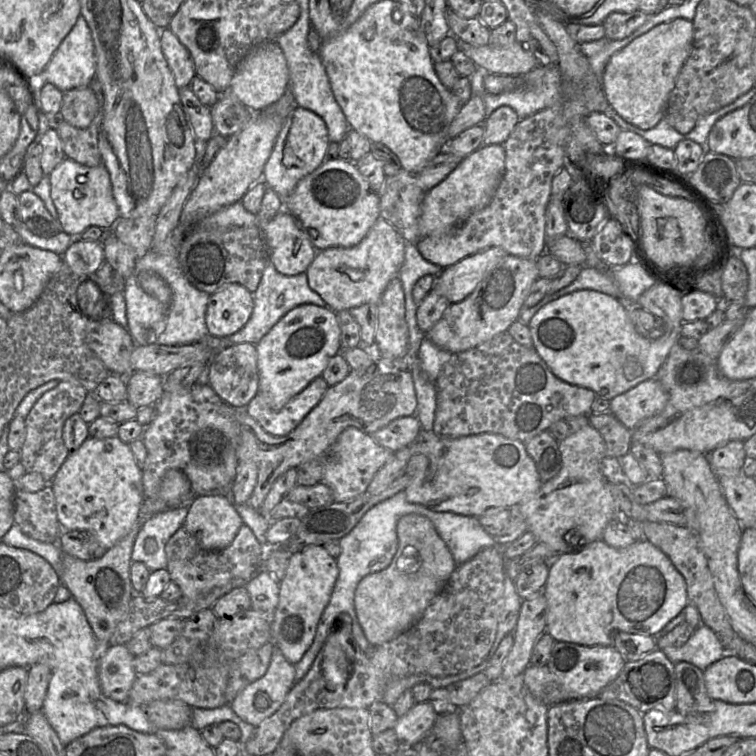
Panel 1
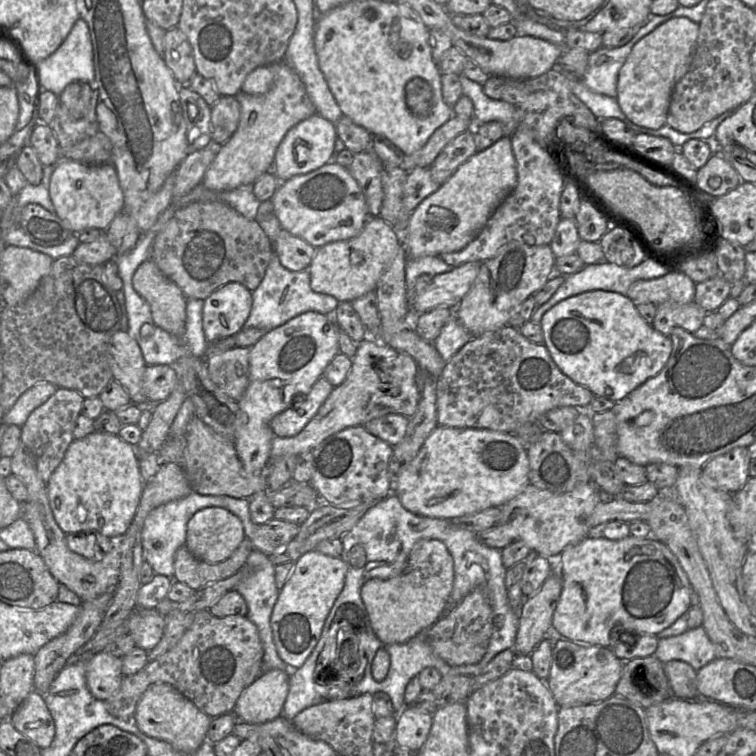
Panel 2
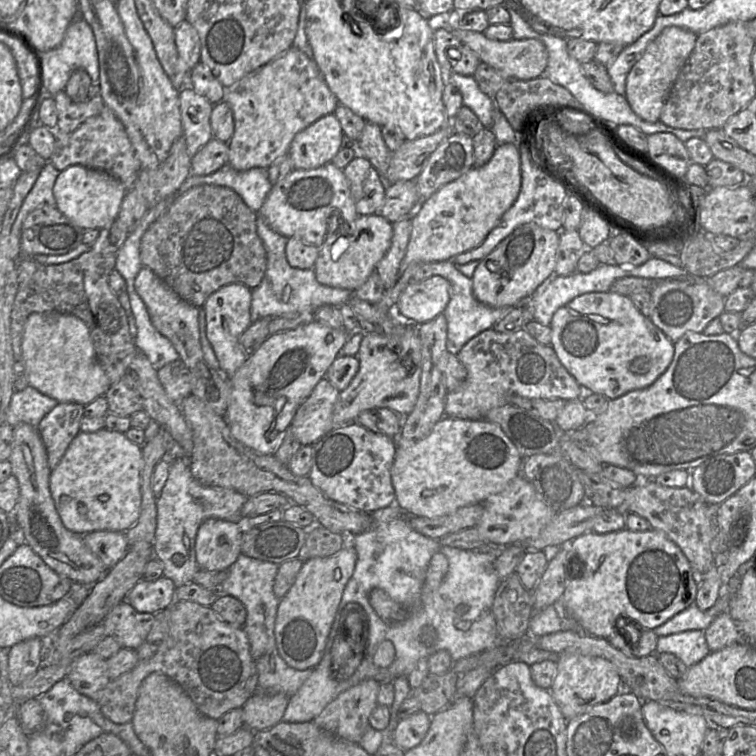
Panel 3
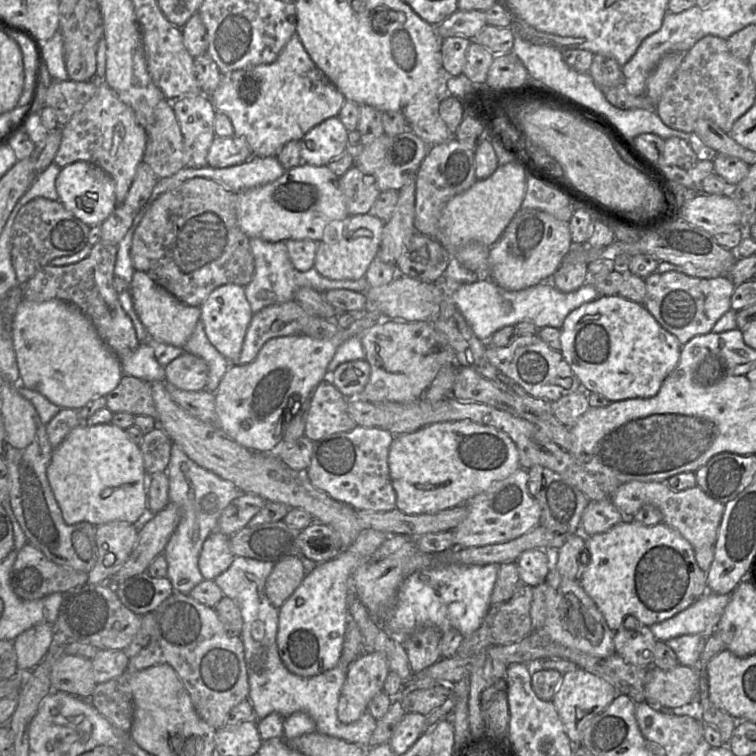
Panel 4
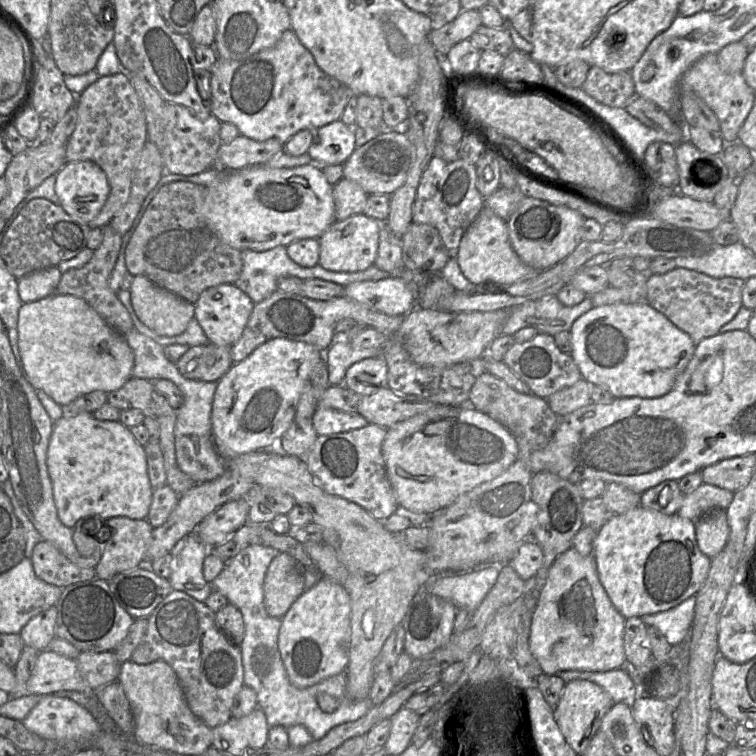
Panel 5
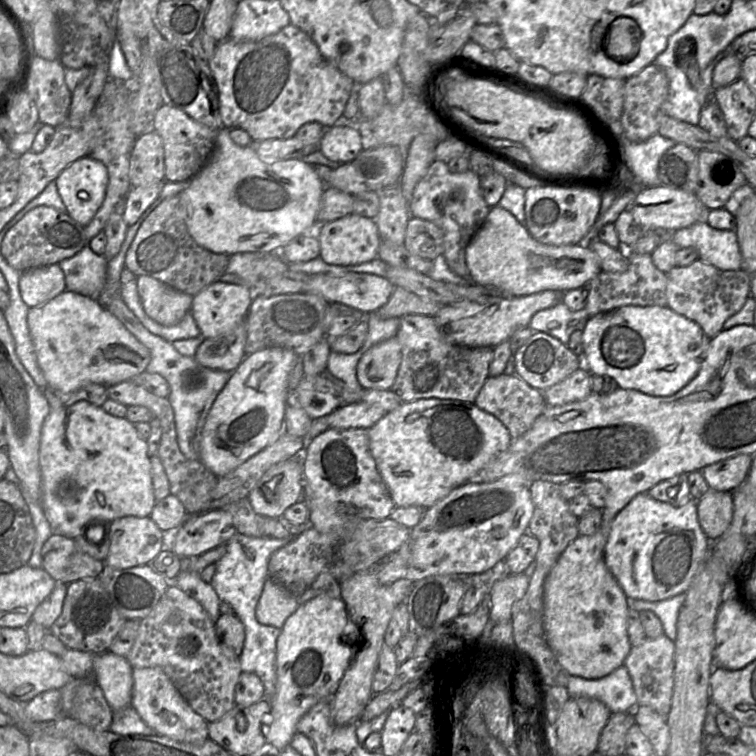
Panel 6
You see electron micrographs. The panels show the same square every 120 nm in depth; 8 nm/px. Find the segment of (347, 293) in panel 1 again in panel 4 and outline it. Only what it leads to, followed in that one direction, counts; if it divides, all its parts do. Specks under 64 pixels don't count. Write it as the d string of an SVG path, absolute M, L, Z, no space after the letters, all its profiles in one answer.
M371 213L349 216L342 224L341 233L336 234L335 241L318 243L314 268L320 275L331 280L358 280L365 277L370 264L378 255L384 224L383 220Z

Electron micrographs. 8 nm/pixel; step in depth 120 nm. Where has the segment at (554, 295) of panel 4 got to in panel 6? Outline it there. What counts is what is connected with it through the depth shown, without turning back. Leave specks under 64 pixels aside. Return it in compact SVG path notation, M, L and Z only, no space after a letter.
M562 303L543 309L533 315L528 328L534 332L544 332L567 345L575 331L582 331L589 319L587 310L571 311Z

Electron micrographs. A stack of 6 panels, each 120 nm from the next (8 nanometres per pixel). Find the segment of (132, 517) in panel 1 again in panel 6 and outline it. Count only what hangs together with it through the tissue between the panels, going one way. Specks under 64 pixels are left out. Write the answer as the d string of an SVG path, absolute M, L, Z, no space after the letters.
M85 400L49 412L41 429L39 466L41 505L54 534L74 539L94 519L111 523L126 516L150 517L156 503L147 440L139 437L125 417L112 416Z

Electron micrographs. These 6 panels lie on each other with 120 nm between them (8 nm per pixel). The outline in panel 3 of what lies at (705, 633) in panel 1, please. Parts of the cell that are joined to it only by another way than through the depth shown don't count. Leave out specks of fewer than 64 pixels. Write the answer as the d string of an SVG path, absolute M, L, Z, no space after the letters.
M688 630L658 637L655 654L671 653L689 668L704 659L710 652L704 631Z

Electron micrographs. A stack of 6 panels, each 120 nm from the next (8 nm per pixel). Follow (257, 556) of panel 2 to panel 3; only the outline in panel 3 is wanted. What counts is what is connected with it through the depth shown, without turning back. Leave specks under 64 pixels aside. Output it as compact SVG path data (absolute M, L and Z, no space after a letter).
M240 554L228 570L226 579L220 585L221 593L238 599L246 609L244 631L250 644L250 652L258 673L258 691L280 692L293 695L310 676L312 669L298 670L290 667L280 656L274 635L279 601L273 591L278 565Z

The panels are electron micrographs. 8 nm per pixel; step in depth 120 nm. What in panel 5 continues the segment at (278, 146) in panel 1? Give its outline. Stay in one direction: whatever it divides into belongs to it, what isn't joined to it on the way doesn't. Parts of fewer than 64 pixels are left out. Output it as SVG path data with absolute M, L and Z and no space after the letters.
M341 120L331 122L315 130L315 139L308 149L308 155L313 163L319 166L344 164L356 149L353 128L345 125Z

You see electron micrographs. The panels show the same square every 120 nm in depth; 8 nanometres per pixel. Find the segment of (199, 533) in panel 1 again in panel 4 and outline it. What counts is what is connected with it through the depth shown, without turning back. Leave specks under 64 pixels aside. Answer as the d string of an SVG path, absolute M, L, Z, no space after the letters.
M215 530L203 543L198 566L204 580L214 580L233 563L230 537Z

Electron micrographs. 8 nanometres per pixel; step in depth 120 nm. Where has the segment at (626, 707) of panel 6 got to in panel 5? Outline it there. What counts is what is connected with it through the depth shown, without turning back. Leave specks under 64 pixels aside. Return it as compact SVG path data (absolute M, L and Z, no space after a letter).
M626 668L611 671L577 671L566 670L559 674L564 683L573 680L589 680L604 689L614 703L624 703L632 707L640 695L640 689L634 684Z

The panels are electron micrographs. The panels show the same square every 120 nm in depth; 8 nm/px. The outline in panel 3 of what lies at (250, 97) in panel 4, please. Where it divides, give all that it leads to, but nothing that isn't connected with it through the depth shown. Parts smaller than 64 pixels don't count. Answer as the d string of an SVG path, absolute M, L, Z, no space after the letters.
M294 46L226 88L224 100L230 106L234 118L234 133L227 143L228 165L238 171L257 167L267 169L275 159L288 153L290 144L298 132L319 118L333 114L339 105L312 56Z

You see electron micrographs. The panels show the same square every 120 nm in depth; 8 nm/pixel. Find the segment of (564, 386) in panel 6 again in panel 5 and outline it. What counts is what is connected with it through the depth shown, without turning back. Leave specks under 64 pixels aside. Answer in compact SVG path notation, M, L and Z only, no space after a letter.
M582 378L574 385L549 396L547 402L555 414L565 416L591 403L591 384Z

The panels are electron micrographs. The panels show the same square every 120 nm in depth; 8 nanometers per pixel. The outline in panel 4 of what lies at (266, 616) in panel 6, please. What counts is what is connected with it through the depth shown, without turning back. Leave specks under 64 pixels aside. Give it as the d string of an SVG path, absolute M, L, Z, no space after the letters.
M290 556L277 562L266 580L266 595L277 609L290 598L306 576L301 558Z

